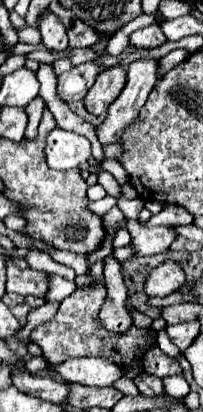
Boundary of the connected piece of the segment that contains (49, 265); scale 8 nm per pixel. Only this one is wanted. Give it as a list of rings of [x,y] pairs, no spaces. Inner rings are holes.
[[[32,249],[29,252],[26,261],[32,269],[37,271],[58,274],[68,280],[74,280],[76,277],[76,273],[72,268],[54,261],[48,253],[37,249]]]

